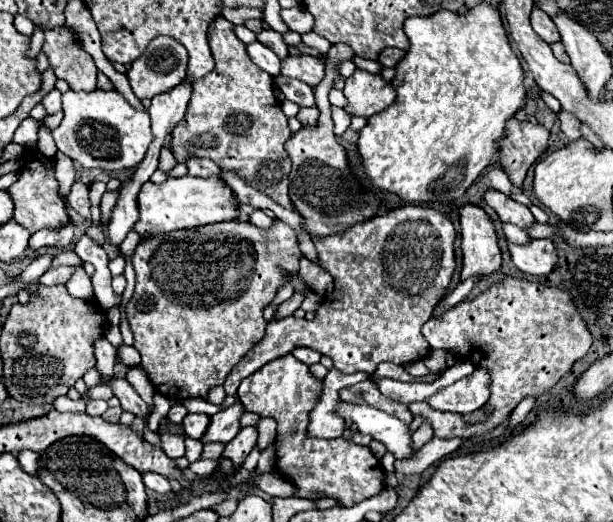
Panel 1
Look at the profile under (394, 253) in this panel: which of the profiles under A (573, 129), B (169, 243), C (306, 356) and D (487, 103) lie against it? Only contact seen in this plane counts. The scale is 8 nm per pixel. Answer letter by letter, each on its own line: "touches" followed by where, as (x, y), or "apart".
A: apart
B: touches (245, 353)
C: touches (309, 348)
D: touches (424, 204)

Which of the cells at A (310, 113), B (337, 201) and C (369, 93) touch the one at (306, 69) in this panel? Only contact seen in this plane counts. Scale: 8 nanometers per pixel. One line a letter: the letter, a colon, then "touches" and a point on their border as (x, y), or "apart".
A: apart
B: touches (323, 75)
C: apart

